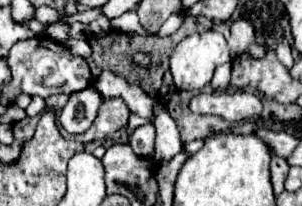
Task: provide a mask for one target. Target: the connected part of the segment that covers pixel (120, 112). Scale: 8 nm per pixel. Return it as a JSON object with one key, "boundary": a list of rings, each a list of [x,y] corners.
{"boundary":[[[101,96],[101,100],[103,100],[103,104],[101,104],[101,110],[97,112],[95,122],[85,133],[76,137],[80,138],[80,142],[83,144],[113,136],[129,120],[131,112],[129,112],[127,104],[121,98]]]}

